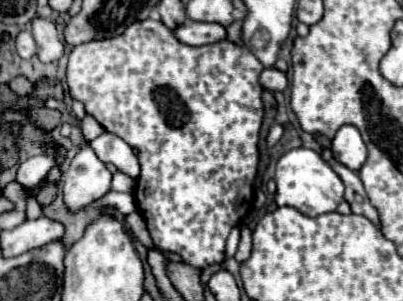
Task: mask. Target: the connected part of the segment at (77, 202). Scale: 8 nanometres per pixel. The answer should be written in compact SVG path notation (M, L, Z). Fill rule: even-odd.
M90 145L82 147L64 173L64 203L70 213L84 211L110 191L112 173Z

